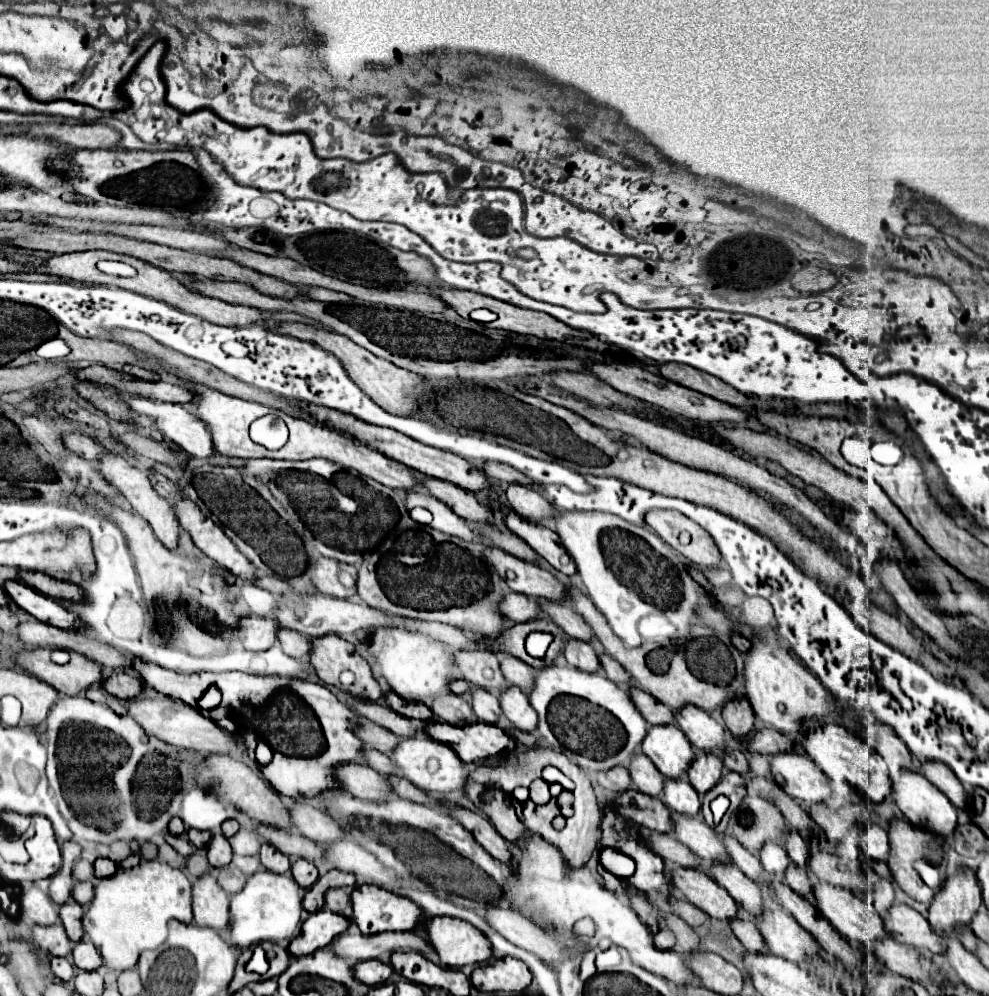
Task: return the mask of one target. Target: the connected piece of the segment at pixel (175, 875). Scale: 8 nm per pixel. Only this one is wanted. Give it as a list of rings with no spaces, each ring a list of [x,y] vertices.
[[[142,860],[136,868],[130,868],[130,870],[120,868],[112,878],[100,878],[98,880],[98,884],[94,886],[94,898],[84,912],[82,926],[84,926],[84,934],[100,950],[104,966],[108,970],[122,972],[122,970],[130,970],[136,966],[142,950],[154,948],[154,946],[148,946],[150,932],[160,932],[162,928],[166,928],[166,924],[170,920],[178,920],[184,924],[192,922],[190,882],[188,882],[186,874],[178,868],[172,868],[168,864],[160,864],[158,860]]]

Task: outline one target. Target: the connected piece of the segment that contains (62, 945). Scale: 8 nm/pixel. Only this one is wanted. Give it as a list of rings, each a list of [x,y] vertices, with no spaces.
[[[60,922],[52,926],[32,926],[32,938],[34,944],[50,956],[68,956],[74,946]]]

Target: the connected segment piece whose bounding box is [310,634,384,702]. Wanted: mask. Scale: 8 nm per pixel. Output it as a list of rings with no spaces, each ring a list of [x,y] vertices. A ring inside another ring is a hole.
[[[328,634],[328,636],[320,636],[320,638],[312,638],[310,640],[310,664],[314,666],[314,670],[320,676],[320,680],[324,680],[326,684],[336,686],[342,692],[352,692],[356,696],[366,692],[368,698],[374,700],[374,702],[384,700],[380,684],[372,676],[372,670],[368,666],[368,662],[354,650],[354,646],[350,642],[342,640],[336,634]],[[346,676],[352,676],[352,678],[348,680]]]

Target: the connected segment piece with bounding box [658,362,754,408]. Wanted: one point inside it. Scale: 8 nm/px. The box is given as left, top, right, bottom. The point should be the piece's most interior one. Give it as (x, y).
(686, 375)

